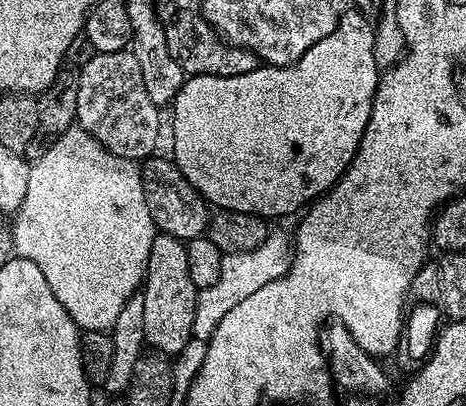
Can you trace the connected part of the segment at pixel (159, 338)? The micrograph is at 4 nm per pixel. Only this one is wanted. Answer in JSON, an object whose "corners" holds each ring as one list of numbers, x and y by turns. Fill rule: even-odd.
{"corners":[[157,232,147,260,144,283,139,290,143,296,145,340,156,353,174,356,191,342,197,291,197,286,191,284,191,271,187,269,186,243,170,234]]}

